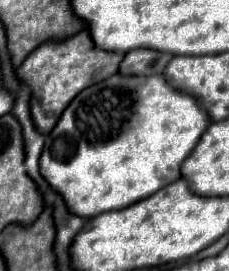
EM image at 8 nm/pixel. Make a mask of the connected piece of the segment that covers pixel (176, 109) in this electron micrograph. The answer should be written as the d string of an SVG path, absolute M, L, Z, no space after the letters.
M115 72L113 76L109 76L109 78L105 78L105 80L97 82L97 84L81 90L71 100L71 104L65 108L65 112L61 114L57 126L49 132L49 136L45 140L45 148L43 148L43 154L41 154L41 160L39 160L41 174L65 198L65 202L69 204L69 210L71 212L77 212L77 216L93 218L93 216L103 214L103 212L109 212L109 210L121 210L127 204L135 204L137 200L147 198L153 192L157 192L161 186L171 184L173 180L177 180L179 174L181 174L183 162L189 158L189 154L193 152L193 148L199 144L199 140L201 140L201 136L205 134L207 128L209 128L209 116L205 116L205 110L201 110L201 102L197 98L185 94L185 92L175 90L171 84L167 84L167 80L165 80L163 74L153 74L153 76L125 76L121 72Z

